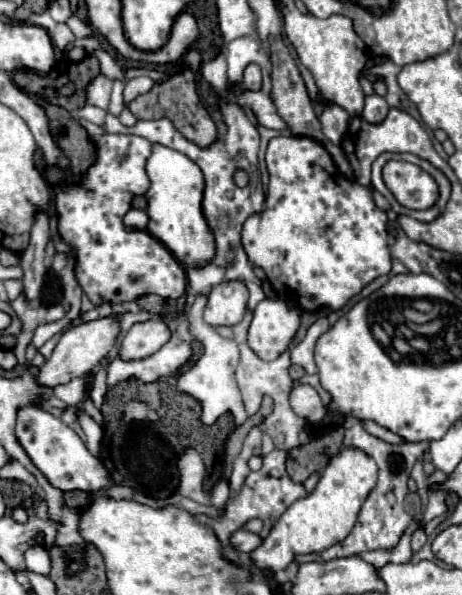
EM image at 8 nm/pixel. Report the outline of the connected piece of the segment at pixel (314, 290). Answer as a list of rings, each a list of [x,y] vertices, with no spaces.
[[[307,136],[273,138],[267,146],[267,170],[269,188],[265,208],[245,220],[241,244],[249,260],[265,270],[279,298],[309,312],[319,308],[339,310],[377,276],[391,272],[387,214],[375,206],[367,188],[335,172],[335,162],[319,142]]]

